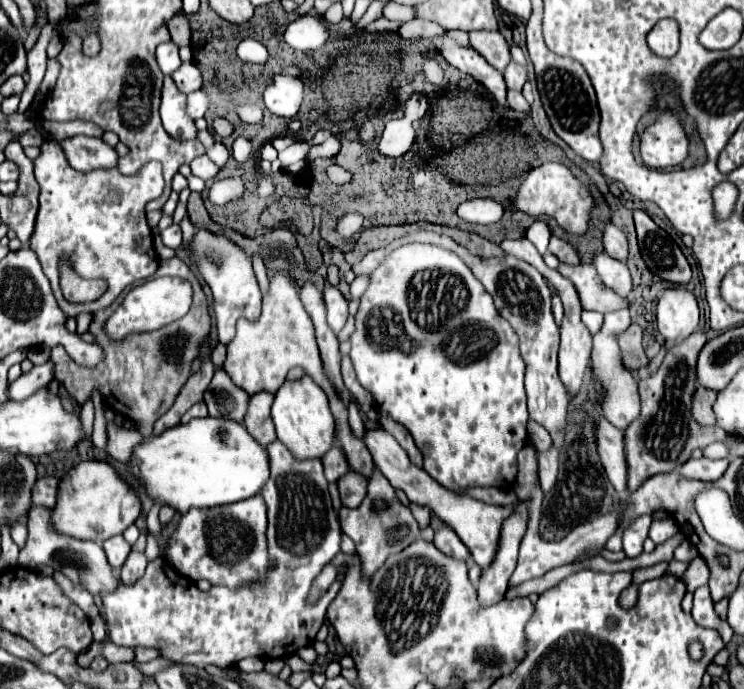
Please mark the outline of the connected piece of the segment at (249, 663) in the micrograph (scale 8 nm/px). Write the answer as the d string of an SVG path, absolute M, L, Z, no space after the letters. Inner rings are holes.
M243 658L243 660L239 660L237 668L241 672L261 672L263 670L263 660L259 660L259 658Z

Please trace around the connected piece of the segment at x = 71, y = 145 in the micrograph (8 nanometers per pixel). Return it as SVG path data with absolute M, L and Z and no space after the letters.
M71 136L61 140L59 146L63 148L63 154L69 166L79 172L117 166L117 152L109 144L105 144L101 138Z

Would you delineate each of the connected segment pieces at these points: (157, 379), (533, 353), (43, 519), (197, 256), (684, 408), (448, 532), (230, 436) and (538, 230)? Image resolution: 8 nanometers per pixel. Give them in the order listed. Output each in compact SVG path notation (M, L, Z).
M175 256L169 260L161 260L157 276L177 276L177 278L185 278L191 282L193 306L191 306L189 314L185 314L183 318L179 318L159 330L137 332L137 334L131 334L127 340L115 342L105 334L105 322L113 310L97 312L93 316L93 324L91 324L89 332L93 332L97 338L97 344L101 344L101 348L105 352L105 360L95 368L83 368L79 364L75 364L67 356L67 352L63 352L63 348L51 350L51 362L55 364L55 378L65 386L65 390L69 392L71 398L75 398L79 404L83 404L85 398L87 400L91 398L89 392L85 394L85 390L97 388L119 414L123 414L125 418L129 418L137 424L137 432L143 438L149 438L153 434L155 420L163 412L167 412L167 408L171 408L171 404L175 402L175 396L179 394L179 390L183 388L183 384L189 378L189 368L197 356L197 348L203 342L203 338L209 336L209 328L211 328L207 296L199 284L199 280L191 272L191 268L181 258Z
M417 232L417 234L407 234L389 246L381 250L373 250L365 254L361 262L353 266L355 274L371 274L379 262L395 248L399 248L405 242L423 242L423 244L435 244L441 246L449 252L455 252L475 274L477 280L483 282L485 290L493 296L493 302L499 310L499 314L513 326L513 330L519 336L519 346L521 346L521 356L525 360L525 392L527 392L527 408L529 408L529 418L535 420L537 424L545 426L553 438L553 444L561 448L563 442L563 432L565 432L565 416L567 408L571 402L569 390L563 386L557 374L557 348L559 348L559 326L553 320L551 314L551 290L545 282L545 278L527 262L517 260L515 256L501 256L501 258L491 258L483 260L473 254L469 254L463 246L453 242L449 236L441 236L435 232Z
M33 506L29 520L27 520L27 528L29 528L29 540L27 546L21 550L17 564L23 568L39 568L39 566L51 566L57 572L63 572L73 584L85 588L87 592L91 592L93 596L107 596L111 594L117 586L119 586L119 578L115 576L111 564L107 562L107 556L101 548L101 544L97 542L83 542L71 536L63 536L63 534L55 534L55 530L49 524L49 508L39 508Z
M203 228L197 230L195 240L191 242L191 248L187 252L193 264L197 264L203 280L211 286L219 342L227 346L235 338L235 322L239 318L255 322L261 314L261 292L251 268L251 258L243 250L239 250L239 246L229 242L225 236L211 234Z
M697 330L675 344L657 374L639 380L641 414L623 430L625 460L627 460L627 492L635 492L649 476L673 472L683 466L695 448L705 448L715 440L725 440L727 434L717 428L703 428L691 416L691 392L695 390L695 360L707 342L707 334Z
M447 526L435 530L433 544L435 544L441 552L447 552L447 556L455 556L457 560L467 560L467 556L469 556L467 546L465 546L465 544L459 540L459 536L457 536L451 528L447 528Z
M211 416L193 418L189 424L143 440L135 446L127 466L153 502L171 506L179 514L189 508L213 508L255 496L269 476L267 452L251 440L243 424Z
M533 222L529 228L527 228L527 232L525 232L525 236L531 240L531 244L539 250L539 254L545 254L547 252L547 244L549 244L549 238L551 238L551 232L549 232L549 228L547 228L547 224L545 222Z

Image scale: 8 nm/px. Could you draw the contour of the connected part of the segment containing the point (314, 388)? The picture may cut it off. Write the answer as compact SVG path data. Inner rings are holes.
M307 374L301 380L285 382L275 392L271 418L273 418L273 424L277 428L277 440L283 442L289 448L289 452L299 460L321 458L333 446L335 420L333 420L331 410L329 410L327 394Z

